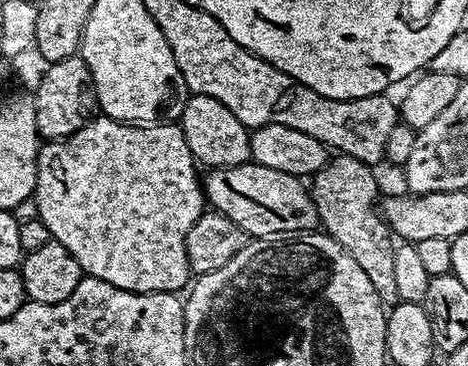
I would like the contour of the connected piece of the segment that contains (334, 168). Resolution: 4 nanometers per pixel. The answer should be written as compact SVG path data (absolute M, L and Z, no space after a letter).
M335 154L310 181L309 191L315 199L322 231L335 239L347 251L349 258L353 258L353 262L365 270L369 282L373 282L373 290L377 290L379 301L384 306L394 306L400 303L397 269L393 266L397 244L391 229L387 227L387 221L376 211L380 199L379 184L371 172L374 172L372 165L351 156Z

